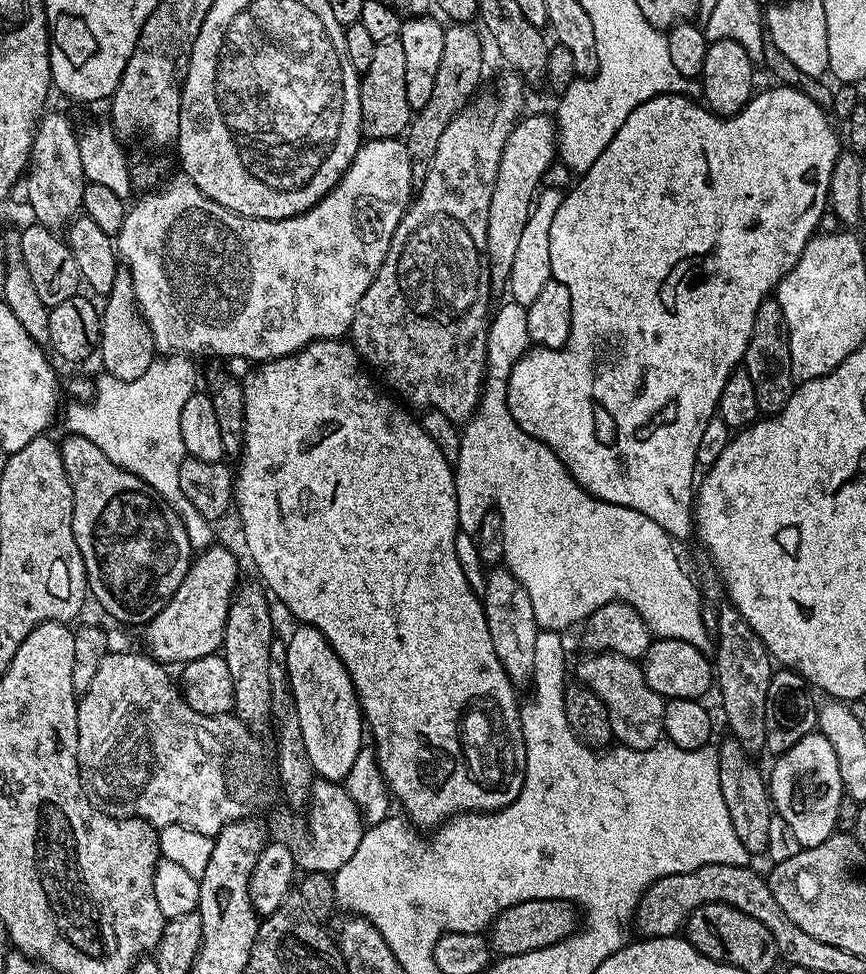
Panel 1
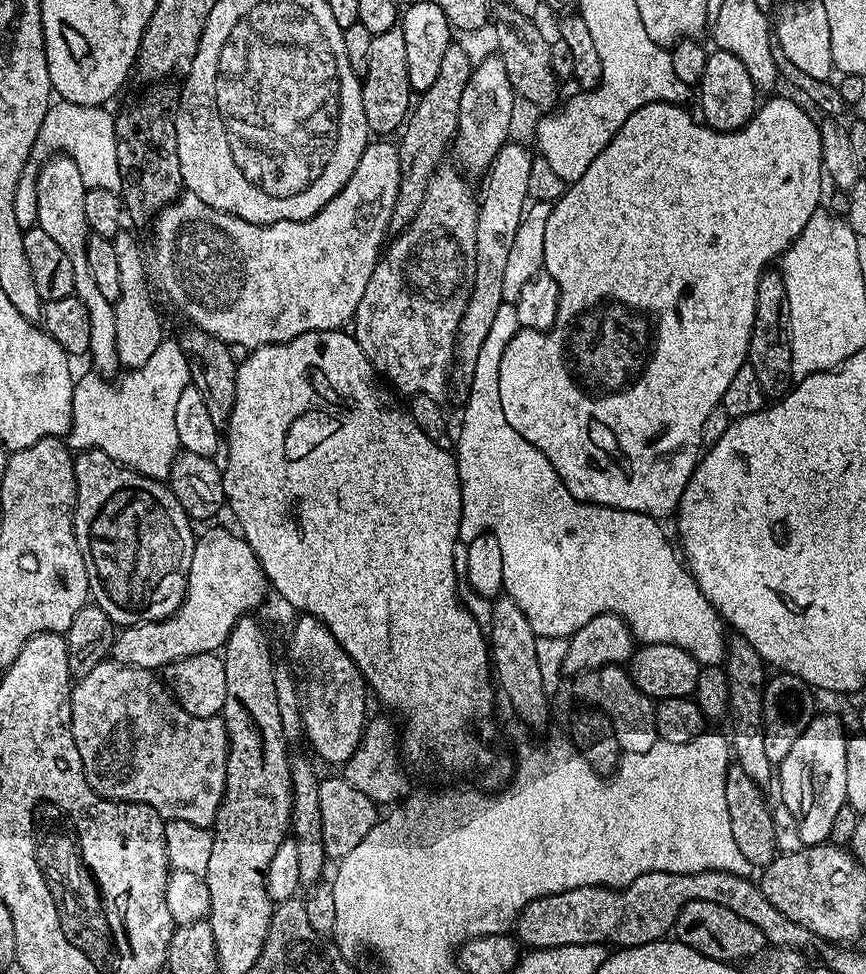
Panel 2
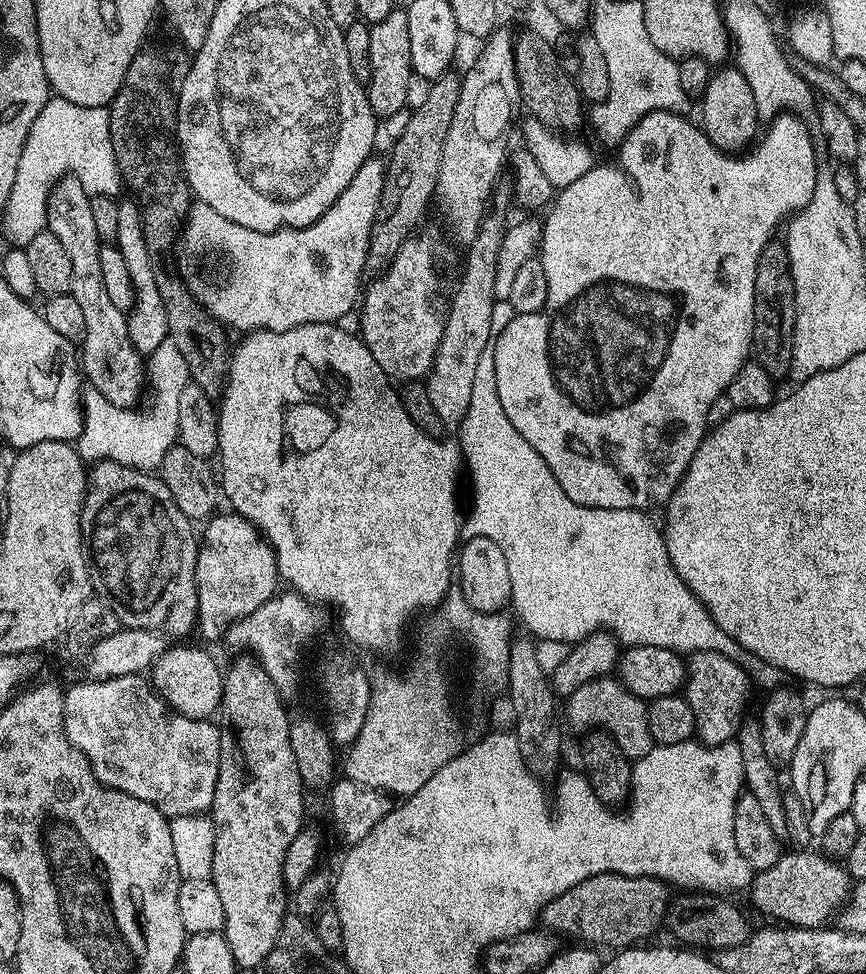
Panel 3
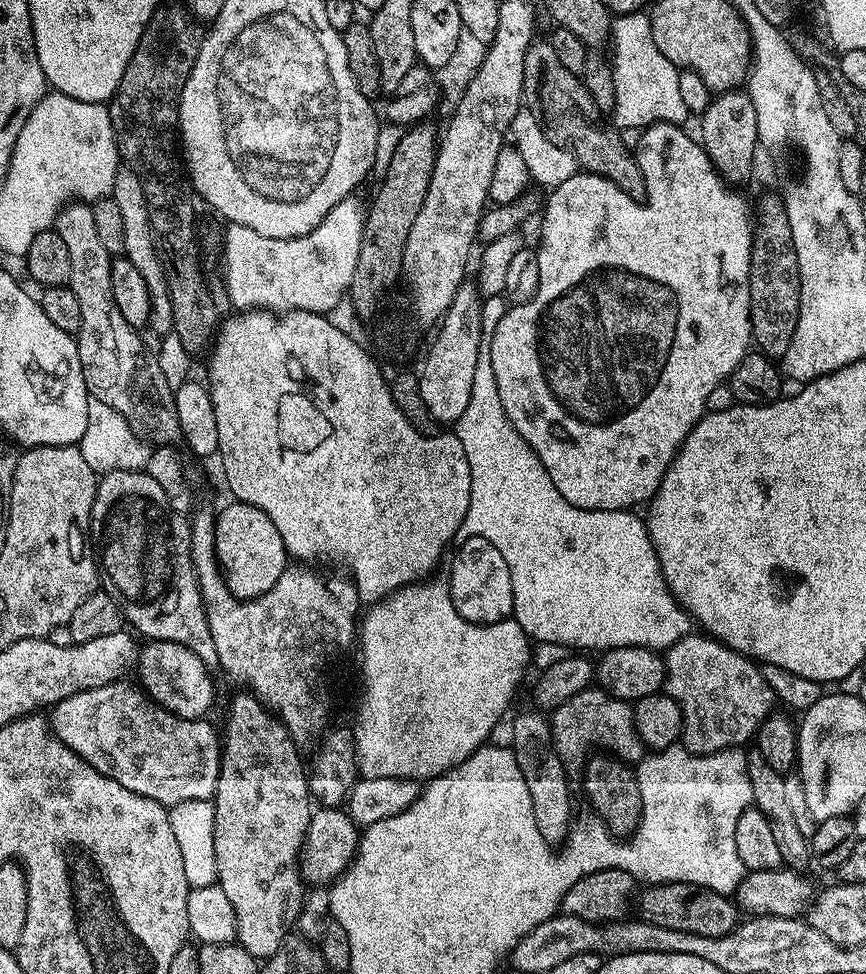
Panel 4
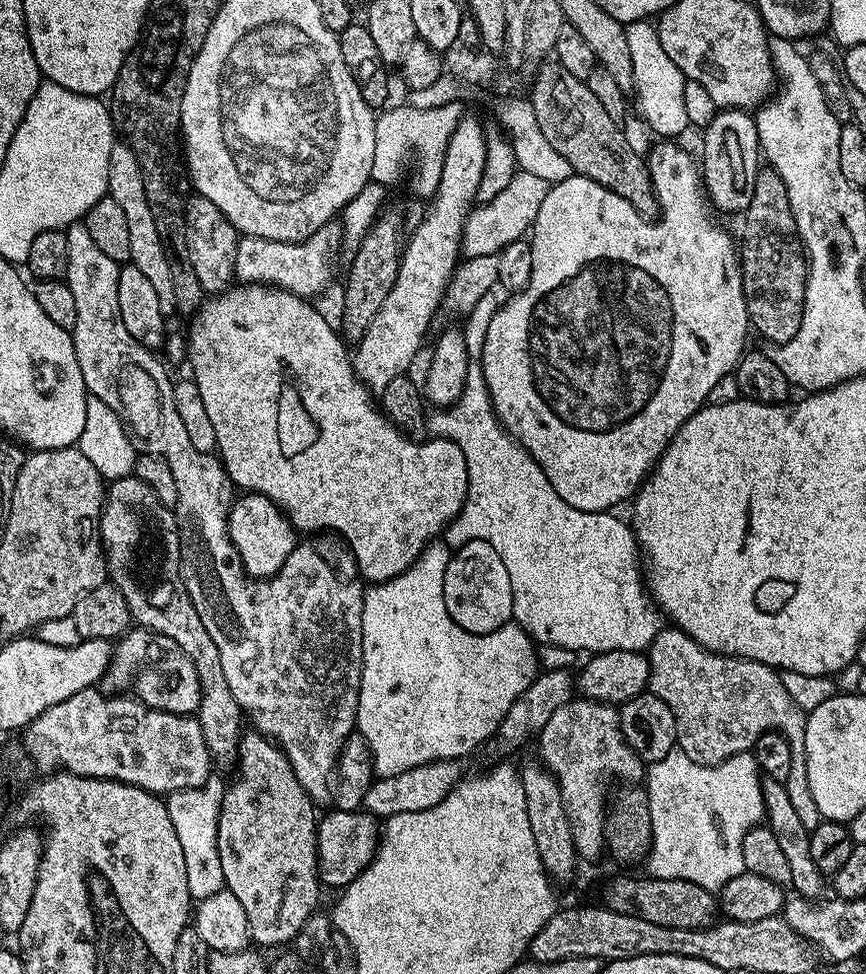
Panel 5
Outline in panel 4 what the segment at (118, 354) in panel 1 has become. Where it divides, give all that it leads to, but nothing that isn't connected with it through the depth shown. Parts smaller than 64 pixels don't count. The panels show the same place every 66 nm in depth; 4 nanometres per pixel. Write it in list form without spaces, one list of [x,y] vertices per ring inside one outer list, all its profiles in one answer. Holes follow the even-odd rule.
[[[126,166],[120,167],[114,178],[114,186],[110,199],[118,202],[118,210],[122,214],[122,238],[126,238],[124,255],[130,262],[134,262],[143,281],[150,289],[150,318],[148,324],[157,332],[157,337],[163,338],[172,332],[172,314],[170,307],[170,290],[166,286],[166,274],[162,262],[156,253],[156,237],[152,234],[152,227],[148,221],[148,207],[146,206],[146,194],[142,194],[142,184],[138,178]]]

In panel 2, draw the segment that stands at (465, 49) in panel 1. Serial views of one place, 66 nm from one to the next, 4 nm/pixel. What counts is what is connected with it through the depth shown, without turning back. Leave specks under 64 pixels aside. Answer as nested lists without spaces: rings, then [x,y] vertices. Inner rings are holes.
[[[457,42],[446,50],[442,57],[442,71],[430,85],[430,90],[419,93],[414,107],[398,136],[400,149],[400,185],[398,186],[398,202],[394,202],[394,214],[390,225],[393,233],[399,234],[408,227],[408,223],[418,214],[418,206],[422,206],[422,198],[426,198],[426,190],[430,186],[430,178],[441,167],[444,151],[449,151],[453,143],[462,94],[466,90],[466,82],[470,82],[470,74],[474,67],[473,57]]]

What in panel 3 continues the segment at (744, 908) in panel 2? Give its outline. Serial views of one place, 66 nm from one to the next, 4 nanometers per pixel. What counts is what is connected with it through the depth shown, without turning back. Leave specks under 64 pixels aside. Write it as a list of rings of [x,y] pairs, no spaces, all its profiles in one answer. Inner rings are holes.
[[[595,873],[594,878],[586,878],[586,882],[578,882],[578,886],[570,886],[570,890],[546,902],[538,920],[547,931],[561,938],[581,936],[588,943],[585,945],[609,944],[612,950],[623,950],[644,942],[656,927],[664,924],[670,903],[668,892],[669,885],[652,876]]]

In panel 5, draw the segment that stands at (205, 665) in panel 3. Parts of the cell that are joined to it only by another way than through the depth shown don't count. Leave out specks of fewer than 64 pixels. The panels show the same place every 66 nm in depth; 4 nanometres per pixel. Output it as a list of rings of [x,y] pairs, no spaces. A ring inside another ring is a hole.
[[[139,626],[125,632],[113,647],[106,684],[117,693],[131,694],[146,706],[163,712],[186,716],[196,713],[200,708],[200,687],[194,662],[186,658],[178,642]]]

